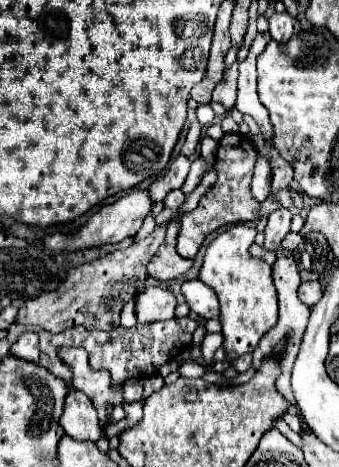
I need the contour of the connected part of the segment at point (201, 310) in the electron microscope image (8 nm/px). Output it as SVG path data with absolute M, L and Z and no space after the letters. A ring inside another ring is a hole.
M198 279L184 281L182 295L186 297L190 311L194 311L198 317L202 317L202 319L218 317L218 297L214 295L214 291L210 287L200 283Z

